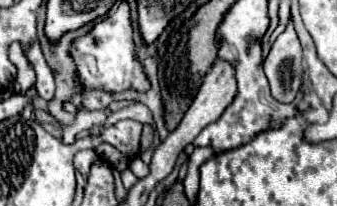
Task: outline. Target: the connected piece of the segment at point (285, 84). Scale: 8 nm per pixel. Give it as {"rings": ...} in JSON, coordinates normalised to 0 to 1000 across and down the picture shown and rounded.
{"rings":[[[864,112],[804,218],[798,267],[780,296],[780,345],[810,481],[828,500],[869,500],[899,413],[905,306],[887,180]]]}

